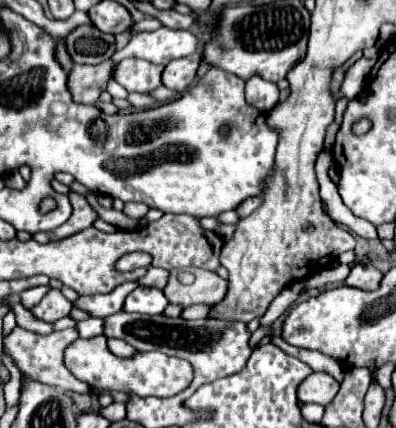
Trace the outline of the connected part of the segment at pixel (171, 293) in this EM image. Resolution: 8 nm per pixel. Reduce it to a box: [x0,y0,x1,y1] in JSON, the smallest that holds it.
[164,270,228,308]

